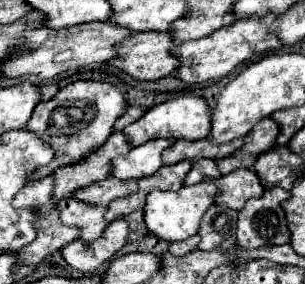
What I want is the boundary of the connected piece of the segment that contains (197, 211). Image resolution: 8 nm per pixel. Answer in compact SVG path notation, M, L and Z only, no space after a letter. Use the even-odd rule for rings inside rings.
M200 182L194 186L182 186L176 192L162 192L162 190L152 190L146 196L146 206L144 206L144 222L146 228L166 240L166 242L176 242L176 240L186 240L188 236L198 232L200 220L204 216L204 212L214 204L218 190L212 182Z

